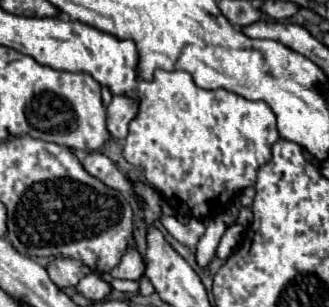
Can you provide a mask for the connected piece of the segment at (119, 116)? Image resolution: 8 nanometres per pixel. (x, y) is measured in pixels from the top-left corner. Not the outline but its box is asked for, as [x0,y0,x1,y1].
[106,96,136,140]

